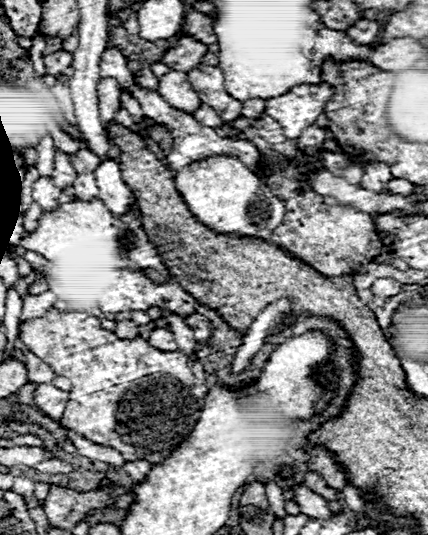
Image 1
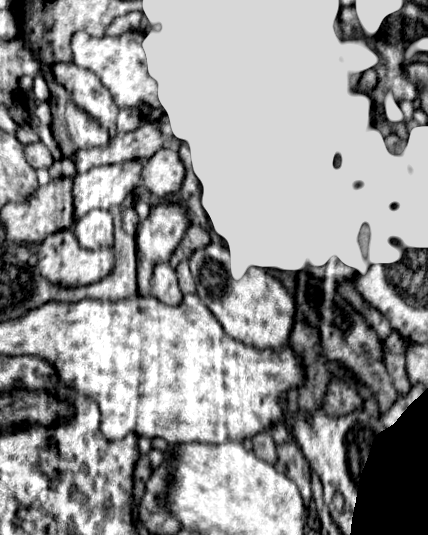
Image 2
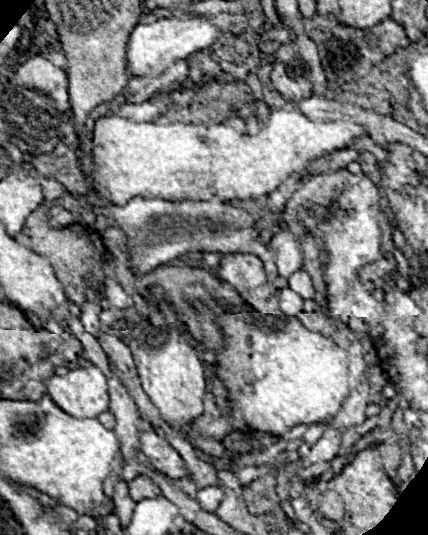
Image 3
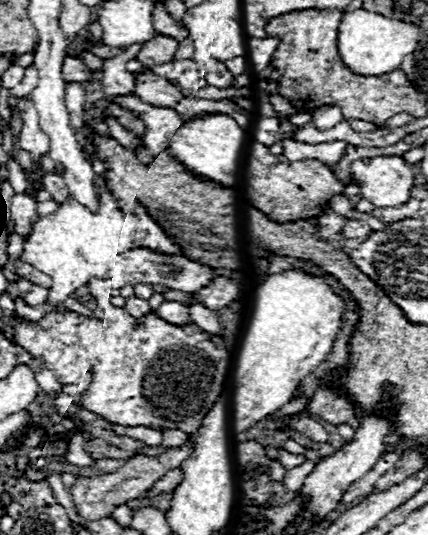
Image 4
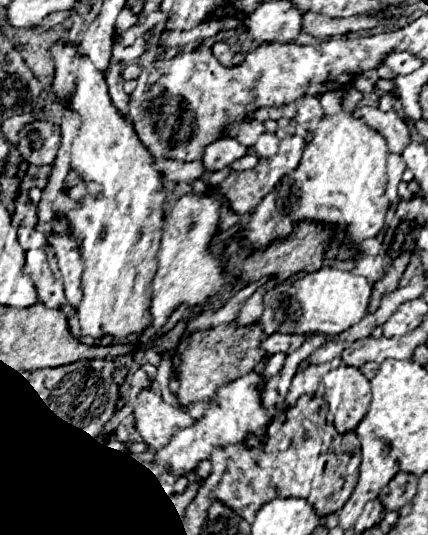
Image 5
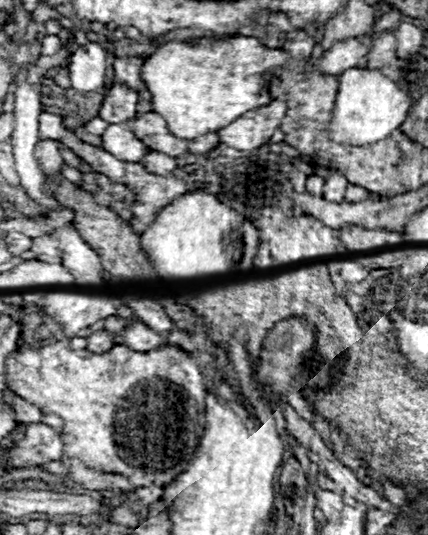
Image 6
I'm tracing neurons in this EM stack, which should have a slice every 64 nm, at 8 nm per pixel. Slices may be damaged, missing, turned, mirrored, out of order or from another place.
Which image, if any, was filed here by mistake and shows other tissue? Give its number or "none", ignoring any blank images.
2

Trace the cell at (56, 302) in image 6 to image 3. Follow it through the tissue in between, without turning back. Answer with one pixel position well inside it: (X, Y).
(246, 273)

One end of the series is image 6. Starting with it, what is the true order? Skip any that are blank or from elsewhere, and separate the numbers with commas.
6, 1, 4, 5, 3

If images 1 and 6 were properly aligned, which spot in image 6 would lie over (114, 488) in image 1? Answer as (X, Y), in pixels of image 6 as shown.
(130, 516)

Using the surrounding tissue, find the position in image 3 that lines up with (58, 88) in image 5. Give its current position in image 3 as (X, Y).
(346, 97)

